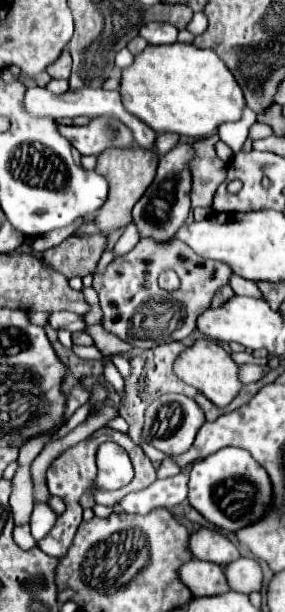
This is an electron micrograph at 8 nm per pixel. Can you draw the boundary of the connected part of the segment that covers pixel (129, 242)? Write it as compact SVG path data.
M129 224L129 226L125 228L123 236L119 238L119 242L117 242L117 244L115 244L115 248L113 248L115 260L117 260L119 256L123 256L123 254L131 252L131 248L135 248L135 244L137 244L137 242L139 242L139 234L137 234L137 228L135 228L135 224Z

